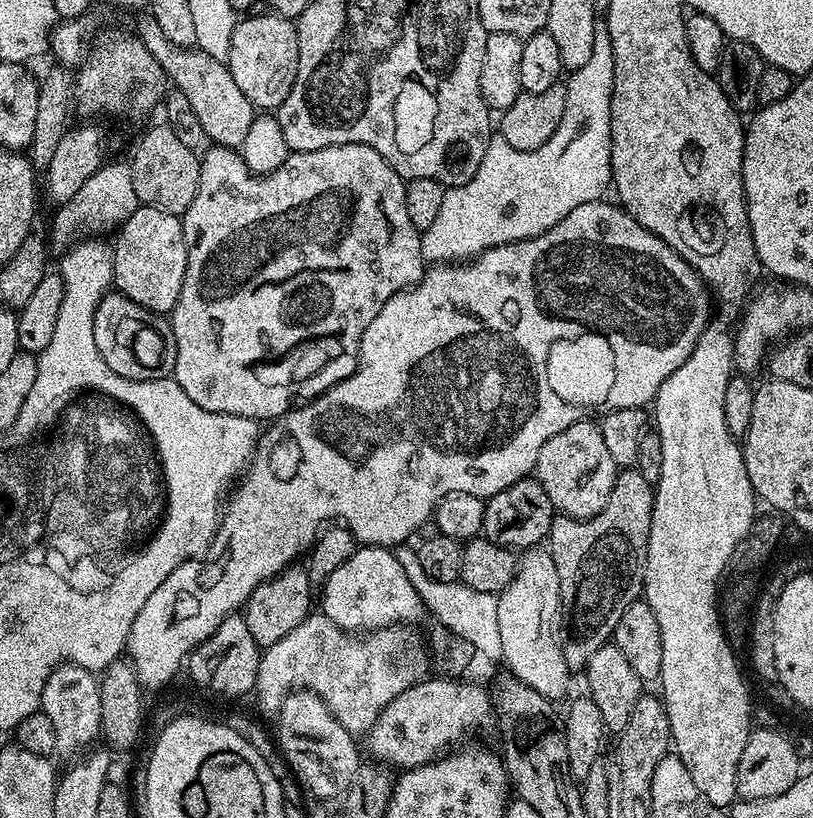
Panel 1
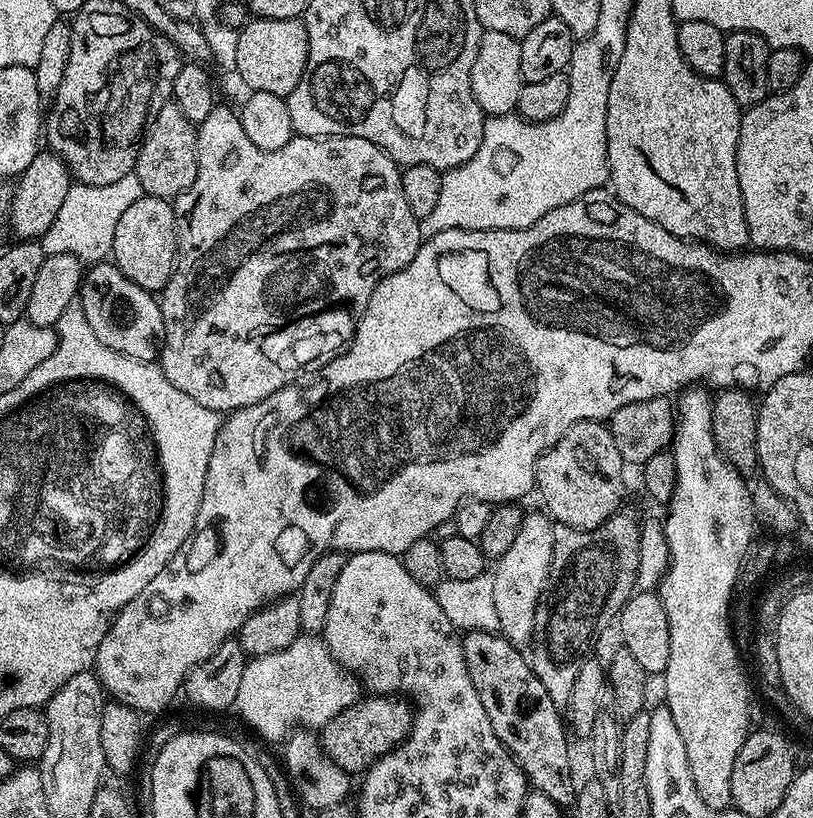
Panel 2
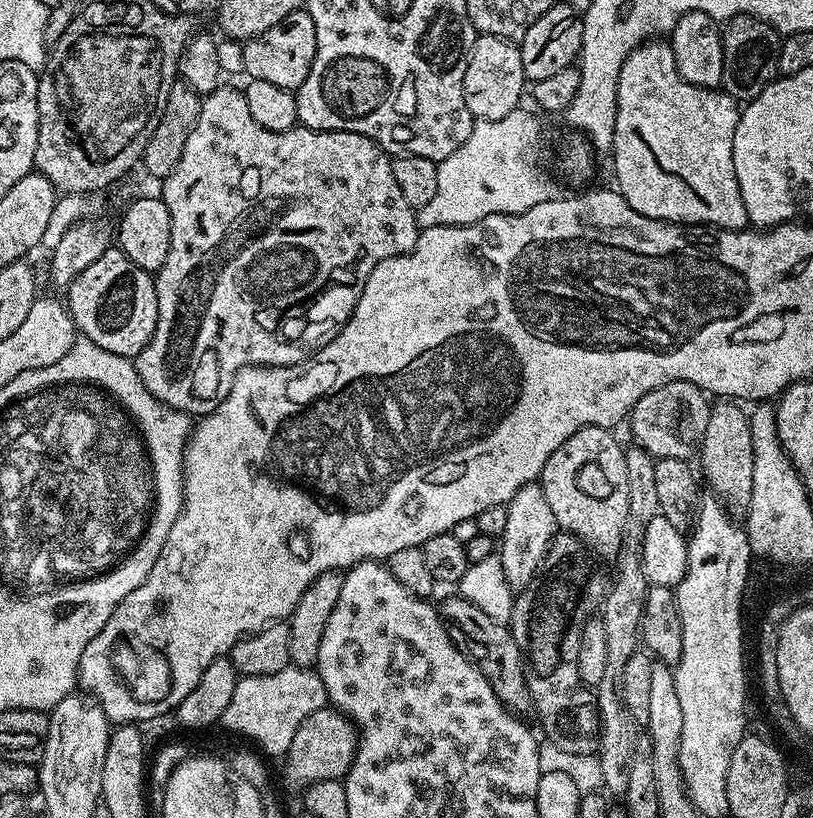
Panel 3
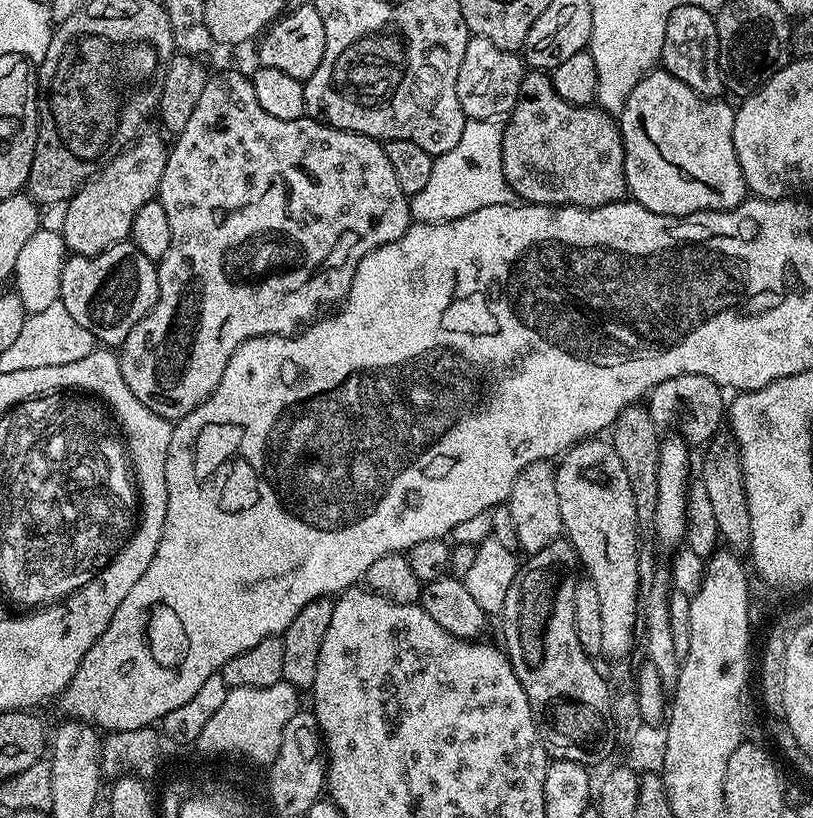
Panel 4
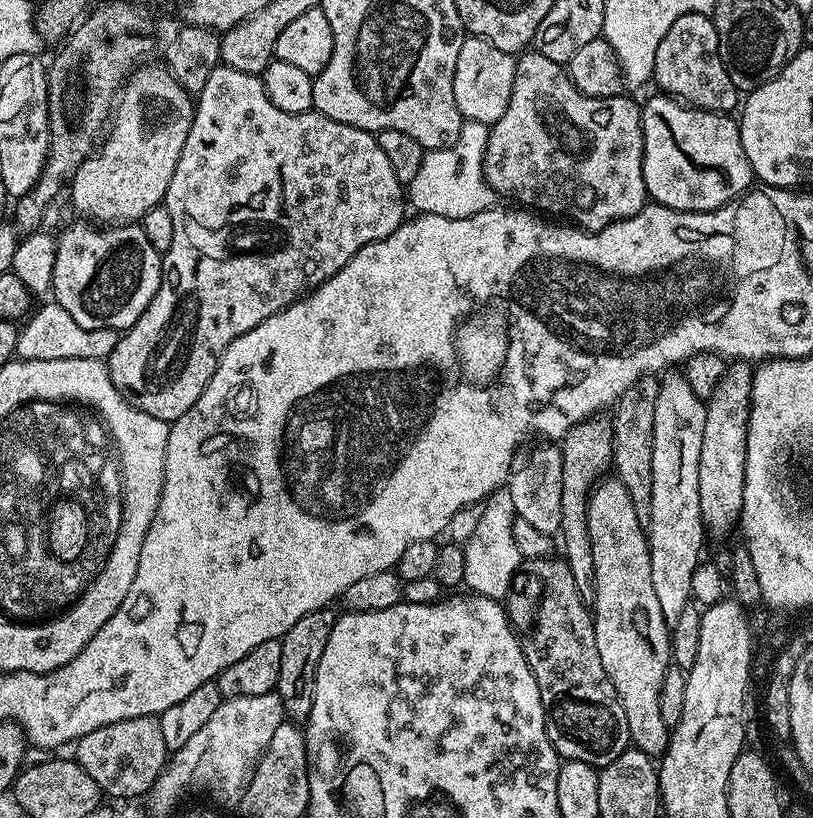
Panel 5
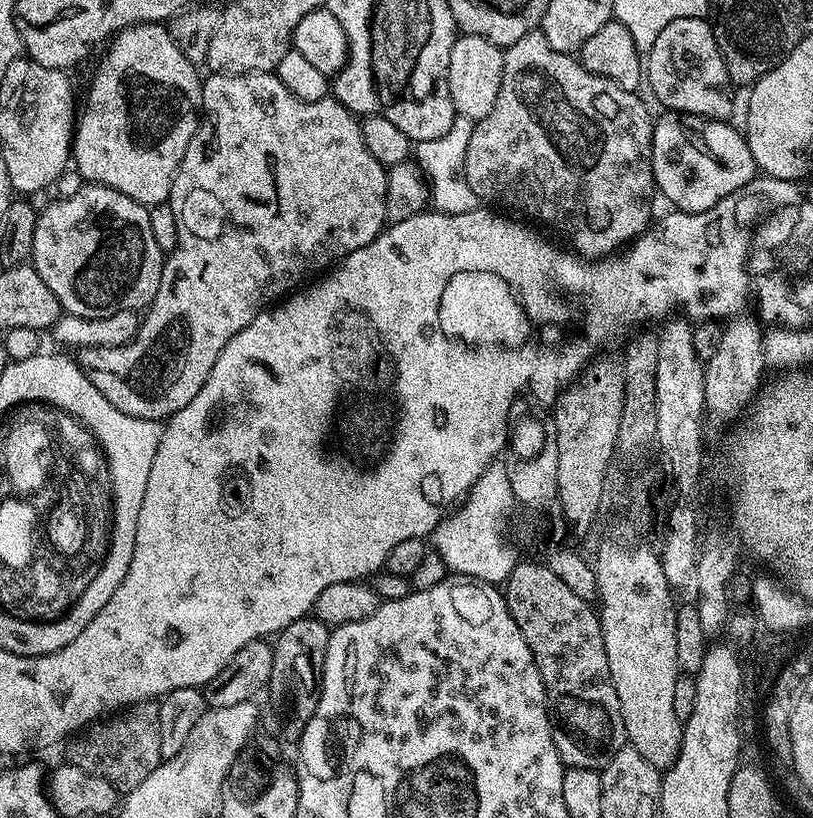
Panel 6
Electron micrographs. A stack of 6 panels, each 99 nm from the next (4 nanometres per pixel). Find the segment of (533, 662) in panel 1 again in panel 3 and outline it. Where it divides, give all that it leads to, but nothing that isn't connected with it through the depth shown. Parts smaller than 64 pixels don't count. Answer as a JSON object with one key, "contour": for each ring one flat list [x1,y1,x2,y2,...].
{"contour":[[538,482,522,486,522,490,518,490,518,494,508,501,507,507,506,528,498,544,498,555,505,570,506,582,513,590,519,590,525,588,540,571,548,548,558,535,558,525,554,510,550,510,550,502,546,502,546,494]]}

